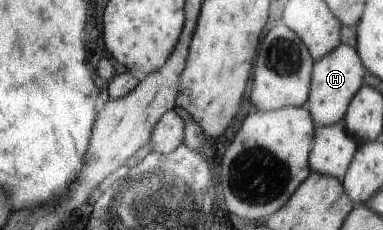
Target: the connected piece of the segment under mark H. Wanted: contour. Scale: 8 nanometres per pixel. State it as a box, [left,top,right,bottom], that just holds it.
[302,44,367,125]

